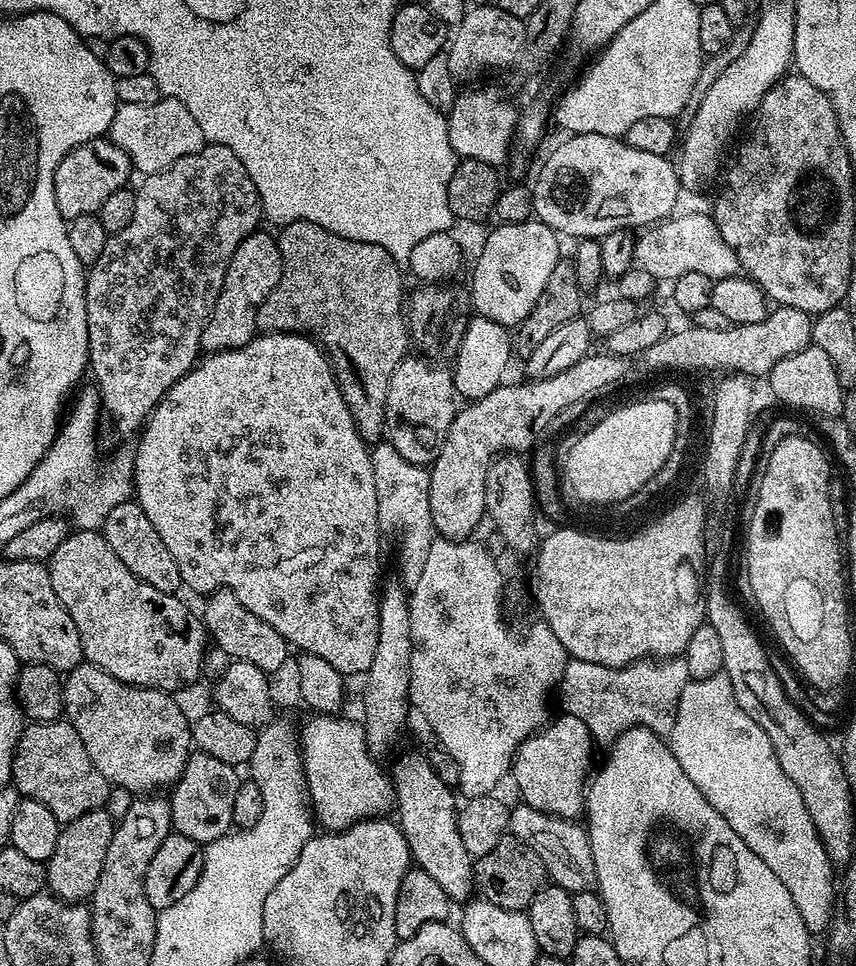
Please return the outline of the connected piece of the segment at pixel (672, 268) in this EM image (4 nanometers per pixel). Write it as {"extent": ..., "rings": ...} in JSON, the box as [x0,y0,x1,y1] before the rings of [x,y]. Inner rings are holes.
{"extent":[632,211,741,282],"rings":[[[707,211],[682,212],[643,229],[636,236],[636,249],[632,255],[635,267],[646,270],[646,274],[658,282],[671,282],[682,278],[682,274],[706,274],[713,282],[741,275],[738,258],[730,246],[726,246],[711,215]]]}

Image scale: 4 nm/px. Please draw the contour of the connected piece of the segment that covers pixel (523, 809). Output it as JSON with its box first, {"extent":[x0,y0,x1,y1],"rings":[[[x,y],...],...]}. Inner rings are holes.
{"extent":[508,802,597,893],"rings":[[[523,802],[517,805],[508,813],[508,832],[542,858],[549,881],[571,893],[595,891],[597,872],[594,870],[594,854],[590,850],[587,827],[575,820],[534,810],[534,806]]]}

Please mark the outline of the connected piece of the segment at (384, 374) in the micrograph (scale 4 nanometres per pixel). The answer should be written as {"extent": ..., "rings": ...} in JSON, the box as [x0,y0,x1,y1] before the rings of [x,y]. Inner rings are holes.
{"extent":[257,222,410,442],"rings":[[[290,222],[279,229],[278,239],[284,269],[274,290],[260,304],[257,329],[261,333],[294,332],[311,336],[332,362],[333,371],[342,378],[346,406],[358,426],[361,436],[376,442],[385,435],[384,411],[386,394],[390,390],[390,374],[410,352],[410,337],[406,319],[404,276],[398,261],[382,246],[358,242],[330,234],[314,222]]]}

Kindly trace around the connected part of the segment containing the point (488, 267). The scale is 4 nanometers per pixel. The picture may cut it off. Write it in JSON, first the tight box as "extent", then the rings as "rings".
{"extent":[470,218,562,326],"rings":[[[535,218],[517,224],[497,223],[495,227],[485,238],[484,245],[480,248],[480,257],[472,268],[470,304],[476,316],[485,316],[486,319],[505,326],[519,326],[530,314],[530,310],[534,310],[538,298],[542,298],[542,290],[546,290],[546,282],[554,266],[562,259],[561,237],[553,228]]]}

